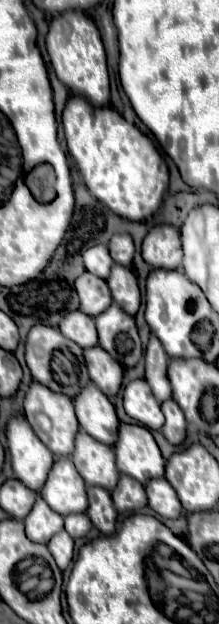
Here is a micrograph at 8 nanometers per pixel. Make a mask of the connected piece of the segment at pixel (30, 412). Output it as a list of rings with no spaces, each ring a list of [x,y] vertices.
[[[33,382],[31,388],[27,390],[25,396],[25,418],[31,424],[33,432],[39,436],[39,440],[55,454],[55,456],[71,456],[73,454],[73,444],[75,444],[75,436],[79,432],[79,422],[75,418],[75,408],[73,402],[63,396],[63,394],[55,394],[49,388],[41,386],[39,382]]]

